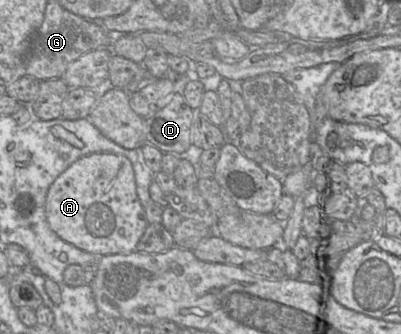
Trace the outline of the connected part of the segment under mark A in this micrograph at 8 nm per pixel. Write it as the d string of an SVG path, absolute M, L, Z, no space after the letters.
M111 153L83 156L63 171L48 189L45 213L49 226L62 240L97 257L134 252L149 225L137 195L131 162L122 155Z

